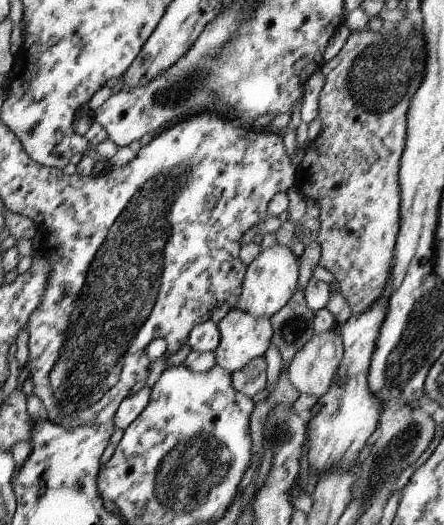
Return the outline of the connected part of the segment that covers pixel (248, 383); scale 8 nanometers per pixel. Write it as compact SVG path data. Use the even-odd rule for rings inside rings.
M264 357L254 358L243 369L232 372L232 385L249 398L261 392L266 387L265 384L267 384L267 363Z

